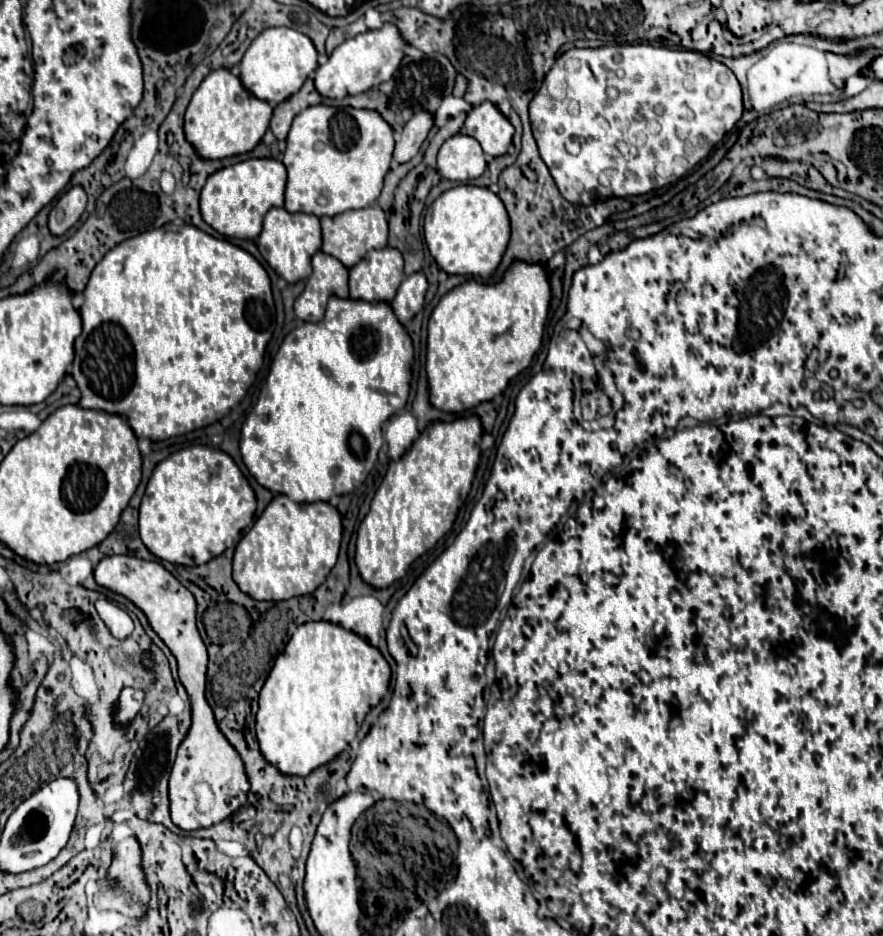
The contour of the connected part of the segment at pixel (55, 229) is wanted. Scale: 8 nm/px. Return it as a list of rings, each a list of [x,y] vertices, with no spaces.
[[[72,186],[68,192],[64,192],[58,200],[58,204],[50,210],[48,216],[48,228],[52,234],[64,234],[70,226],[78,222],[78,218],[84,214],[86,208],[86,190],[82,186]]]

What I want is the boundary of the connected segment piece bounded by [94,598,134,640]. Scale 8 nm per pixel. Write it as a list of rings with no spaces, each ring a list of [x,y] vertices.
[[[98,598],[94,606],[96,606],[98,616],[108,626],[108,630],[112,632],[114,638],[122,640],[122,638],[126,638],[126,636],[132,634],[132,630],[134,630],[132,618],[122,608],[118,608],[114,602],[110,602],[106,598]]]

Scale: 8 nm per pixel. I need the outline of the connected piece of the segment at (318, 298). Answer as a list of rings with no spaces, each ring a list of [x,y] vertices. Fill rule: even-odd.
[[[318,250],[312,256],[312,274],[306,280],[306,288],[294,302],[296,316],[318,322],[324,316],[330,294],[348,296],[348,268],[338,258]]]

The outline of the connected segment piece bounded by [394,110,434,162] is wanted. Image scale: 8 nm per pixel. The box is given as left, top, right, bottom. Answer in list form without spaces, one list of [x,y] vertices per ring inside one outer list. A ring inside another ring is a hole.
[[[420,110],[420,114],[414,114],[406,122],[404,130],[396,140],[394,148],[396,162],[408,162],[412,156],[416,156],[432,126],[434,126],[434,114],[428,114],[428,110]]]

